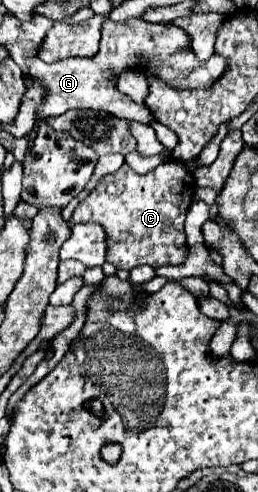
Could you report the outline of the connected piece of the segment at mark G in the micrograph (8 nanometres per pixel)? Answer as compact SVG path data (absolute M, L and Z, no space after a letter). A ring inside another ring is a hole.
M105 17L101 25L101 47L99 53L91 59L83 57L69 57L69 59L59 59L55 63L43 63L37 57L27 59L27 71L25 79L29 79L29 85L35 81L45 85L45 95L43 103L37 109L37 119L47 119L51 115L61 115L69 109L99 109L107 111L115 117L139 122L149 125L155 121L151 111L145 105L135 103L133 99L117 91L117 87L109 81L111 75L121 75L123 69L137 67L129 65L129 61L141 61L149 63L143 67L143 73L157 73L157 77L165 81L169 86L176 89L207 89L217 81L217 77L225 71L225 59L213 55L207 63L199 63L195 59L193 51L187 51L187 33L179 27L167 27L163 23L147 23L143 19L133 19L127 23L115 23ZM137 107L137 111L135 111ZM131 109L131 115L130 115ZM136 117L136 118L131 118Z

